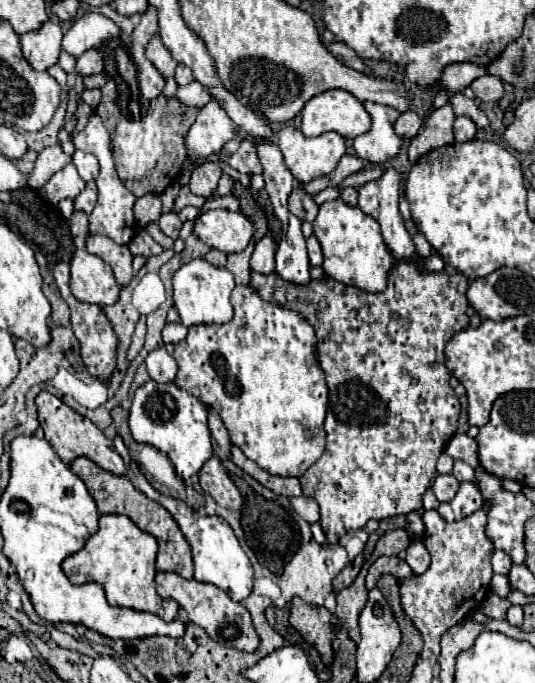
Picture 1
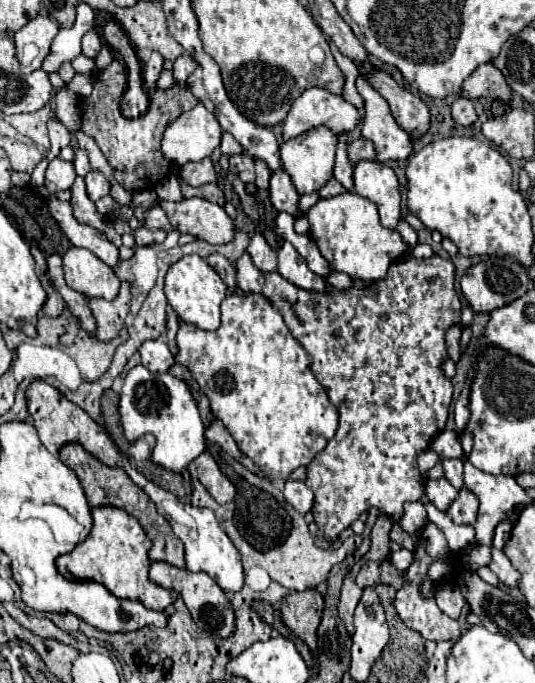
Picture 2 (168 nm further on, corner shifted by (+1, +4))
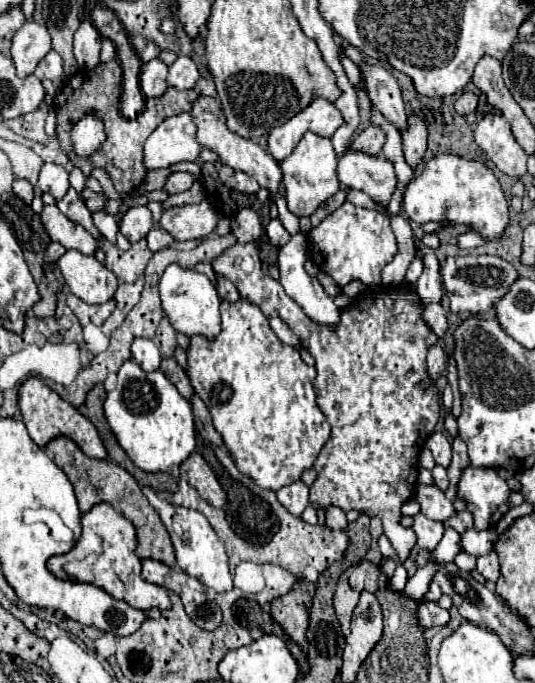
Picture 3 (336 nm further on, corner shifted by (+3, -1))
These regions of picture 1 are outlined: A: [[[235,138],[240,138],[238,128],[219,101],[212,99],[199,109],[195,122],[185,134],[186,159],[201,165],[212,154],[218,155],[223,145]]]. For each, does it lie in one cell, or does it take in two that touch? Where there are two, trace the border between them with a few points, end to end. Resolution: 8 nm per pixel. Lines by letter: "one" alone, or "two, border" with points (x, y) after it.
A: one

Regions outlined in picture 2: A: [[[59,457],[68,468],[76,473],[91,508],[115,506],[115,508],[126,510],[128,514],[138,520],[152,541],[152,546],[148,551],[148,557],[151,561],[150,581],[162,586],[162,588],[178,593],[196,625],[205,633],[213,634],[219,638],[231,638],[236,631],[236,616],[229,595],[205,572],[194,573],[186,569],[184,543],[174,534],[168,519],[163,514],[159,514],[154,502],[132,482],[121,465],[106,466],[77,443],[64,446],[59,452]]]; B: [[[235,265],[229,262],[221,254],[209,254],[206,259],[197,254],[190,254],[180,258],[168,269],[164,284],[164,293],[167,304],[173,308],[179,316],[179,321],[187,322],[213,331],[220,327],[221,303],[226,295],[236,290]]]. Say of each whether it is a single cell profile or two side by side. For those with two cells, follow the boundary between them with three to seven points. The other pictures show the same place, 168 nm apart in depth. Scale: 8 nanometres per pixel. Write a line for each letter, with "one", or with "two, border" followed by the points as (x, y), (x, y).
A: two, border (151, 563), (153, 561), (167, 561), (185, 569)
B: two, border (205, 259), (226, 283), (227, 294)

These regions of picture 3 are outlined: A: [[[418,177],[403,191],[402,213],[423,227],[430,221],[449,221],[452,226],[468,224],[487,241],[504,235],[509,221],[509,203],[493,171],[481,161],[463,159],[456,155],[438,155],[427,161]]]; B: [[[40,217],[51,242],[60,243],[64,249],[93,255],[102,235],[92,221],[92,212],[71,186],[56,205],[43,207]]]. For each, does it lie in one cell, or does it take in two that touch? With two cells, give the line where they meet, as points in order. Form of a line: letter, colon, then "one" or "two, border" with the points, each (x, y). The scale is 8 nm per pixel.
A: one
B: two, border (56, 204), (62, 212), (71, 220), (81, 224), (96, 240)

